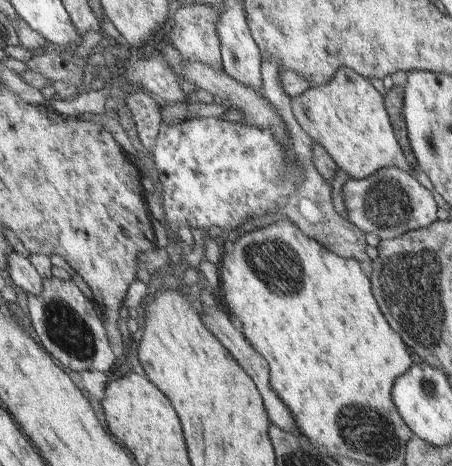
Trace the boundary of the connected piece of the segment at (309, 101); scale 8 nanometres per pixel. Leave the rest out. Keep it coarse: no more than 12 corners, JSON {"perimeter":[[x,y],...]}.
{"perimeter":[[348,67],[292,100],[302,130],[361,179],[410,169],[382,96]]}

